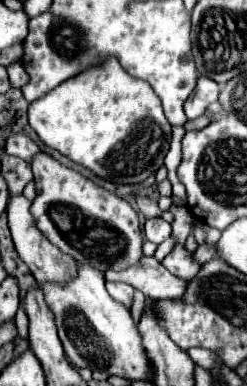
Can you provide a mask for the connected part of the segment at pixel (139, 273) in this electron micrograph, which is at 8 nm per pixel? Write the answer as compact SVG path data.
M154 256L142 258L140 266L132 266L124 272L106 270L106 280L126 282L144 292L148 300L180 298L186 292L186 280L174 278Z

